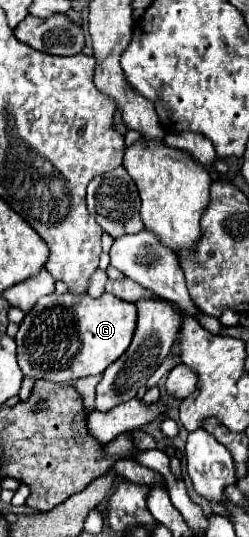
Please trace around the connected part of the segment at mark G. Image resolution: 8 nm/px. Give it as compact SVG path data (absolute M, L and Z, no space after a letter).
M105 292L101 298L87 294L47 294L23 318L17 340L17 362L25 376L65 384L77 378L103 374L131 344L137 308Z

